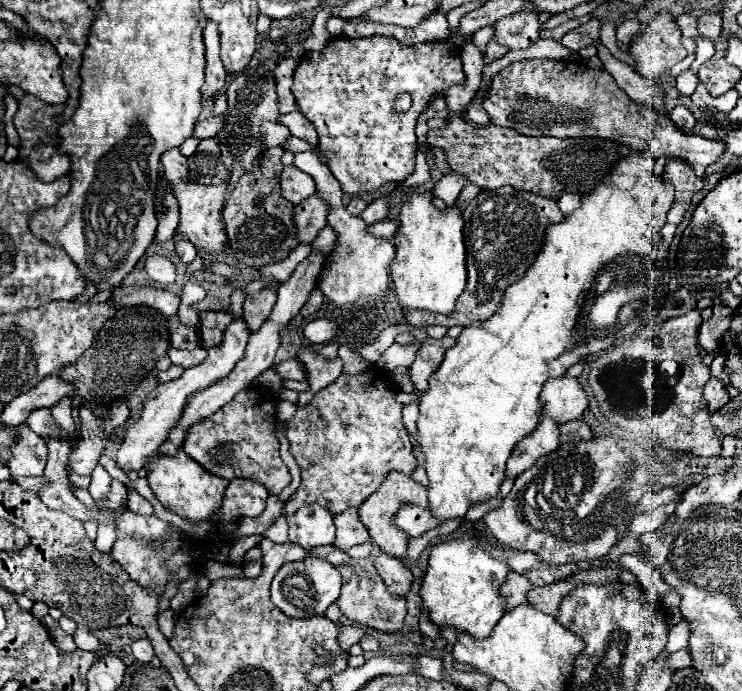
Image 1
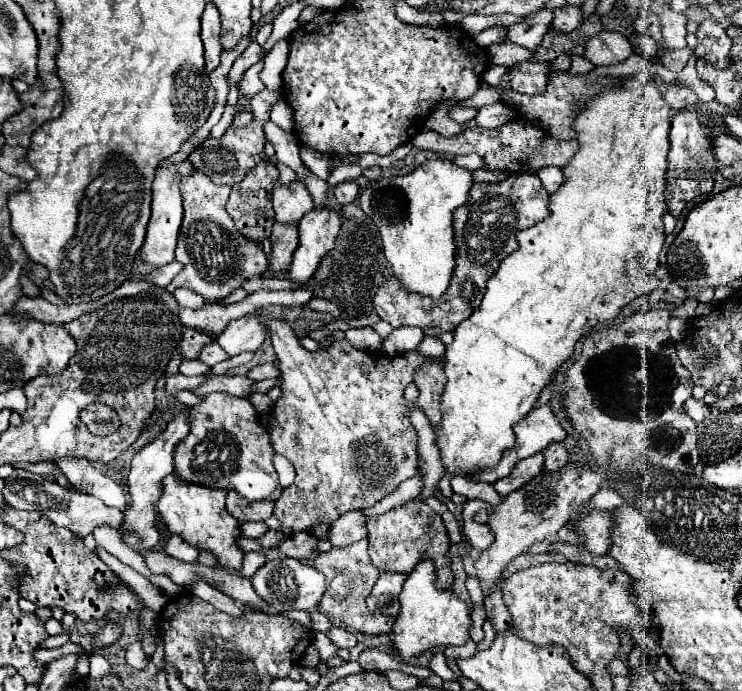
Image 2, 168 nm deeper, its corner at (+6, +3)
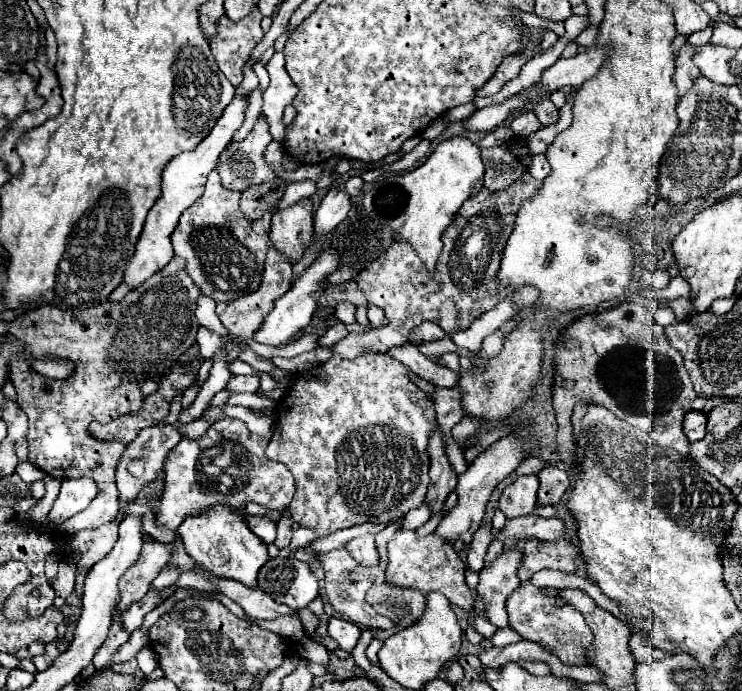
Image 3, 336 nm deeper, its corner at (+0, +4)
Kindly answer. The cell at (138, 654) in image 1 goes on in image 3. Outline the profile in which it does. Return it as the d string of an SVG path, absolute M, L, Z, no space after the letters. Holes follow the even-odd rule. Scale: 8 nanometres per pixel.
M150 647L140 649L140 653L136 655L136 659L138 659L138 667L140 667L140 671L142 671L144 675L150 675L150 673L158 667L156 655L154 655L154 651L152 651Z

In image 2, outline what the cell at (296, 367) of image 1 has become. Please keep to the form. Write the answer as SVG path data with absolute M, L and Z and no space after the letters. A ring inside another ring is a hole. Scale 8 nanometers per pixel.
M266 362L266 364L260 364L260 366L254 366L250 372L248 372L248 376L252 378L252 380L266 380L266 378L276 378L278 376L278 368L276 368L276 364L274 362Z

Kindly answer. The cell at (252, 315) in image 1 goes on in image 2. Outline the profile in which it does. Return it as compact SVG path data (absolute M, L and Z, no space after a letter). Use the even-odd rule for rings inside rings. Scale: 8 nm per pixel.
M268 318L266 328L280 362L280 388L284 392L284 396L274 406L274 420L270 422L270 444L296 468L292 486L282 490L282 496L274 504L274 516L286 528L298 532L306 530L310 520L326 520L330 524L350 510L370 508L386 494L394 492L402 480L416 474L418 436L408 420L408 408L402 392L412 382L414 370L426 362L424 356L416 352L404 352L398 356L362 352L352 348L348 340L338 340L328 350L310 352L302 348L288 322L280 318Z

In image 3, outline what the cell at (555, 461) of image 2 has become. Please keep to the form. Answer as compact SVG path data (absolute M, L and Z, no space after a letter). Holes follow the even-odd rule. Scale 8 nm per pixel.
M552 465L544 467L538 473L538 479L540 479L540 491L538 491L538 501L536 501L538 507L556 505L562 499L564 491L570 487L568 473L562 469L554 469Z

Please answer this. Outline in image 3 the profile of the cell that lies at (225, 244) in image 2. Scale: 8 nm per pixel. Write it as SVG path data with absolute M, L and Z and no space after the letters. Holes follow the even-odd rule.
M212 171L202 197L180 215L178 227L172 233L174 251L186 259L188 275L198 283L202 295L214 299L216 303L234 301L260 287L270 247L268 231L274 211L266 211L260 219L252 221L240 211L238 201L240 193L224 189L218 171Z

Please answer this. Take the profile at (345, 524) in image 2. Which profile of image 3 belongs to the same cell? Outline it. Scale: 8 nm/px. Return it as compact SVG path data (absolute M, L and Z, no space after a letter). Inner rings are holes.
M364 535L364 537L356 537L348 543L344 543L344 549L360 563L366 567L374 567L378 565L378 553L376 553L376 545L374 545L374 535Z

